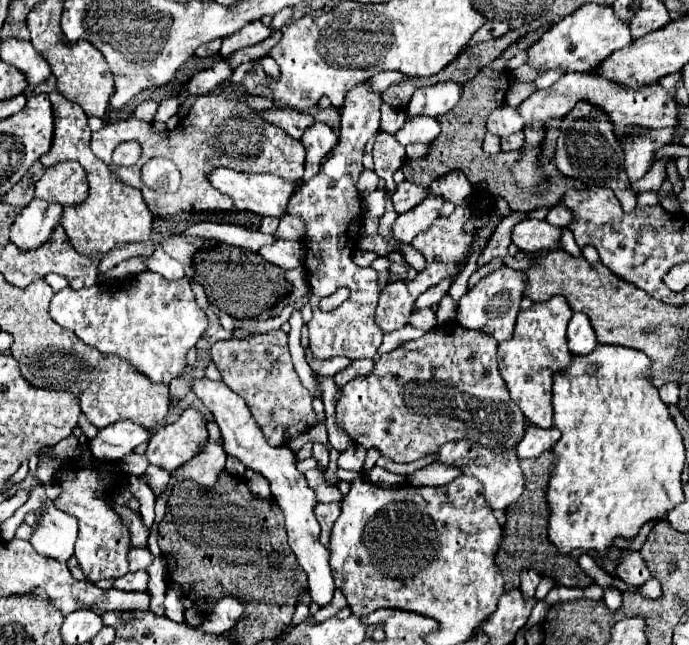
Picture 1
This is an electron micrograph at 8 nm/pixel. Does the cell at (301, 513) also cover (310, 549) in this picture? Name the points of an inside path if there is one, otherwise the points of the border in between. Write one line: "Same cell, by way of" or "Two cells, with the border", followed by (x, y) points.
Same cell, by way of (301, 531)

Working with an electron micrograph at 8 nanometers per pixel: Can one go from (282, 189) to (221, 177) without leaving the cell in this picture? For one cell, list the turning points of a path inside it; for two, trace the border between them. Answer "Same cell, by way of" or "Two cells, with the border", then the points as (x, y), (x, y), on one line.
Same cell, by way of (269, 188)

